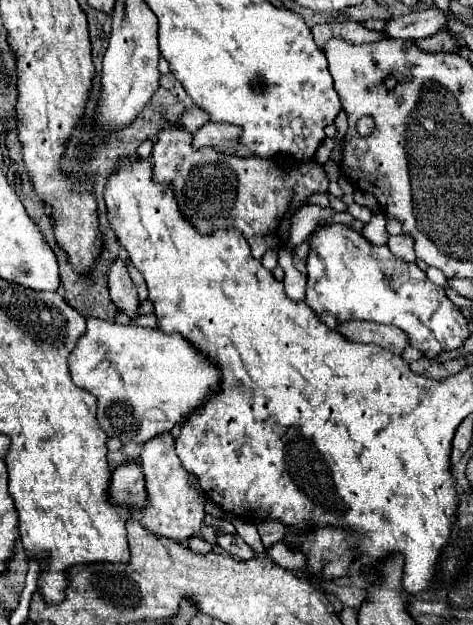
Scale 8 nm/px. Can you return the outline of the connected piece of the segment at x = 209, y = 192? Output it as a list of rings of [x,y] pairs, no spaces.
[[[182,127],[164,129],[158,133],[154,149],[152,149],[152,179],[156,183],[172,183],[174,197],[178,201],[180,213],[196,225],[204,235],[212,235],[216,229],[230,229],[236,227],[252,249],[252,257],[262,259],[268,249],[282,249],[290,237],[290,219],[292,215],[308,205],[308,197],[314,193],[328,193],[328,177],[322,165],[314,159],[302,161],[300,165],[282,169],[276,161],[268,161],[264,157],[234,157],[224,155],[212,147],[192,149],[192,133]]]

